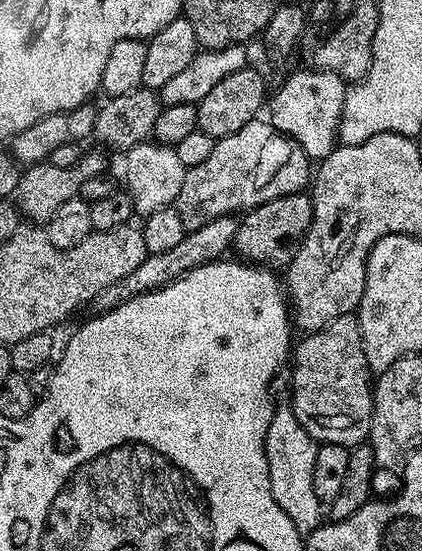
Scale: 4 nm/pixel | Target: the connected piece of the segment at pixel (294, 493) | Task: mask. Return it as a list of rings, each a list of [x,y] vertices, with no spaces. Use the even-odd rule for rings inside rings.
[[[291,406],[274,407],[271,426],[267,426],[265,443],[271,494],[275,494],[275,502],[283,506],[283,514],[291,518],[295,530],[303,534],[314,532],[323,523],[323,505],[319,498],[315,498],[315,481],[311,478],[311,474],[315,474],[317,445],[318,441],[311,434],[307,434],[307,430],[303,430]]]

